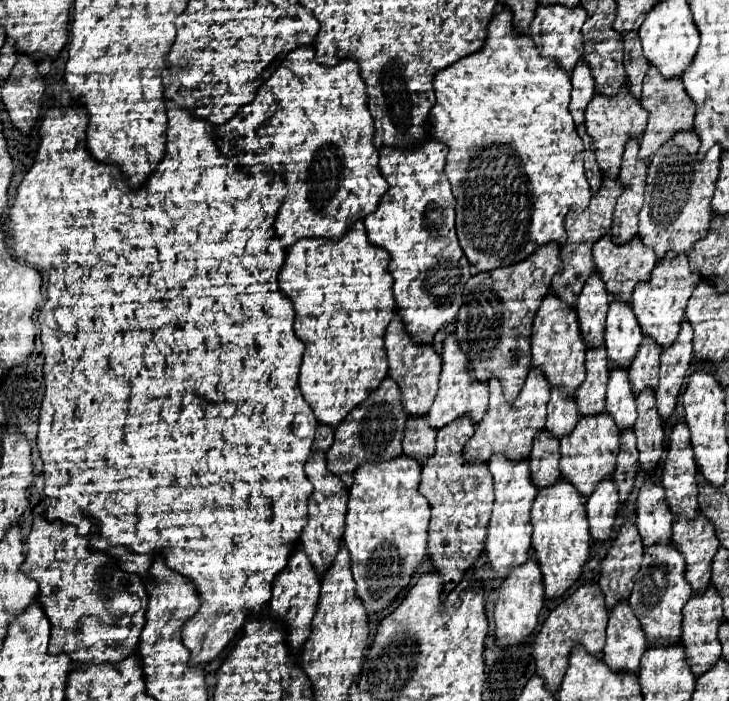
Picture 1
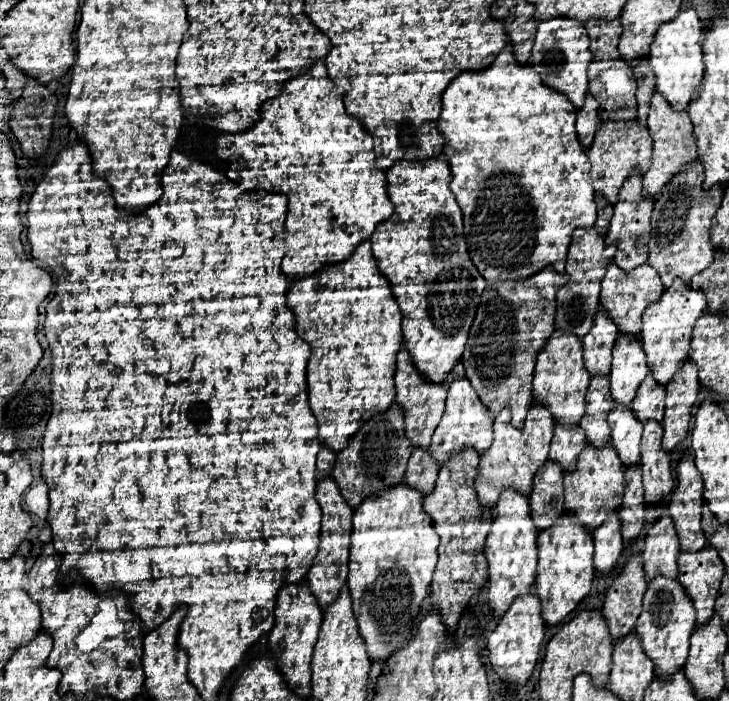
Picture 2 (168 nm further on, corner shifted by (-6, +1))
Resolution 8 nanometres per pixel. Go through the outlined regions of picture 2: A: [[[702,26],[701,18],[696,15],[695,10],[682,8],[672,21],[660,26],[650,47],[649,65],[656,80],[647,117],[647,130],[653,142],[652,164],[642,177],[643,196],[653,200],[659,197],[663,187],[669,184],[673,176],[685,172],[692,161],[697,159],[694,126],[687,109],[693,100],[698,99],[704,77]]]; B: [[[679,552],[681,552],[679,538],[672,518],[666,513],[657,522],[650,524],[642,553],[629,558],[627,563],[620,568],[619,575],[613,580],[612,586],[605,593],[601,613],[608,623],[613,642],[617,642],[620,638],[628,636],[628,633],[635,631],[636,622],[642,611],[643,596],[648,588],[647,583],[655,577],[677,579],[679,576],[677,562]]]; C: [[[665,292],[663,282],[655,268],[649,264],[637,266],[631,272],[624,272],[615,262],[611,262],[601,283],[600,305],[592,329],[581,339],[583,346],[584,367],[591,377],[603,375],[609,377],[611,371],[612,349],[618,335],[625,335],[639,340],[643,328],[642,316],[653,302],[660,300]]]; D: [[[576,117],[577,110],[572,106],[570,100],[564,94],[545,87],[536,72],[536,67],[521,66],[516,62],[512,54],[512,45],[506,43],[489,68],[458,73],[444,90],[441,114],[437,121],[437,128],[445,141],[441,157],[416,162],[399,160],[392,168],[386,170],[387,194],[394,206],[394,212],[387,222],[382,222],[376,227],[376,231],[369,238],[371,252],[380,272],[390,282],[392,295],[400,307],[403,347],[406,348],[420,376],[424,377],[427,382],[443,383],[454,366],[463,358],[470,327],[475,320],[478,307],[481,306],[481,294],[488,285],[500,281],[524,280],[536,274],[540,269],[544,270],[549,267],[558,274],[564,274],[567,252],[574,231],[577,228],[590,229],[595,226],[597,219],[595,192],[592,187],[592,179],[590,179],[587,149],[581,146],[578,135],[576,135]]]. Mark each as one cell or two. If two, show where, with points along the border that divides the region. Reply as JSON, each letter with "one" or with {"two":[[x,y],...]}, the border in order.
{"A":{"two":[[655,91],[675,110],[686,111]]},"B":{"two":[[641,554],[642,567],[647,582]]},"C":{"two":[[601,309],[617,327],[619,334]]},"D":{"two":[[441,157],[449,168],[449,189],[462,214],[467,252],[489,284]]}}

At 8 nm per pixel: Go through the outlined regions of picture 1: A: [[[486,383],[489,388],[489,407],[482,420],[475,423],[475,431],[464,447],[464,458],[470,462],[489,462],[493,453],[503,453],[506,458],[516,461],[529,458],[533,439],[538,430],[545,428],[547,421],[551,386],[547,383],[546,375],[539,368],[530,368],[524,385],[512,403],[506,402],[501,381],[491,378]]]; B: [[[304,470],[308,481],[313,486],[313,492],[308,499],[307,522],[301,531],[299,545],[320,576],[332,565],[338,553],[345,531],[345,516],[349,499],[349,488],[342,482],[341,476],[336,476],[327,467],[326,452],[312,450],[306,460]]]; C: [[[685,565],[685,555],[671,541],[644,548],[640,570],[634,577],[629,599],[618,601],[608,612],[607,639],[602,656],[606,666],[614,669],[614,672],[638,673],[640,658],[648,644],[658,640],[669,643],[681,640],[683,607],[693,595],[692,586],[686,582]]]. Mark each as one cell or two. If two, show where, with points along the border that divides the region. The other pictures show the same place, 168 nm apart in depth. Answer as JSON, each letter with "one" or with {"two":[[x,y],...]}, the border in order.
{"A":"one","B":"one","C":{"two":[[627,600],[629,607],[641,625],[648,643]]}}

